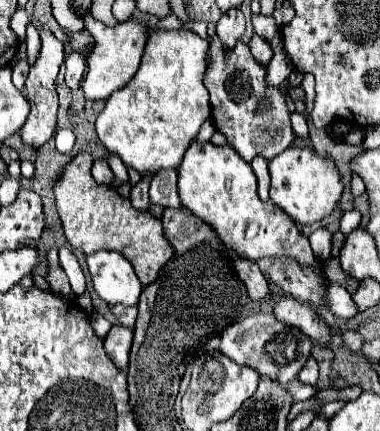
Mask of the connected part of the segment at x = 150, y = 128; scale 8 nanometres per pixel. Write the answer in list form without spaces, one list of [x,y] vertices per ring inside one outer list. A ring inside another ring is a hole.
[[[160,30],[148,36],[142,62],[134,78],[116,90],[96,120],[96,132],[108,154],[116,154],[128,168],[152,176],[162,168],[178,168],[202,122],[210,116],[208,90],[202,84],[208,42],[192,30]]]

